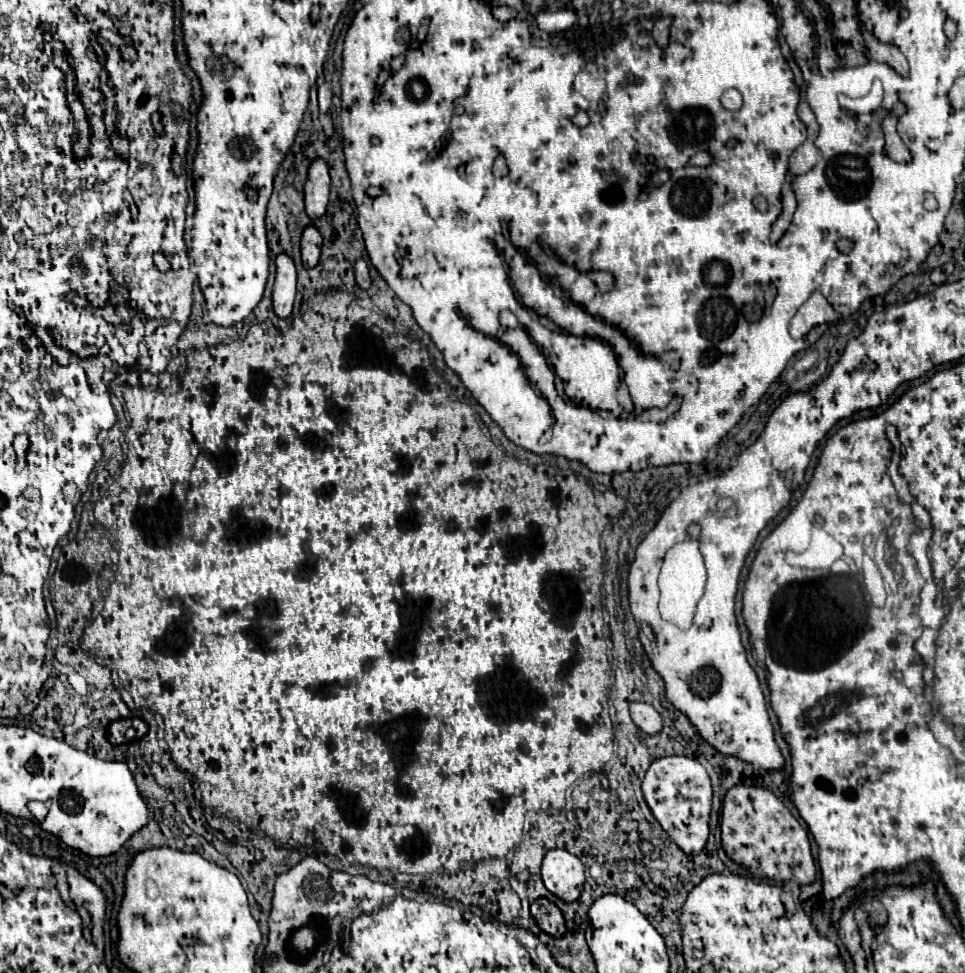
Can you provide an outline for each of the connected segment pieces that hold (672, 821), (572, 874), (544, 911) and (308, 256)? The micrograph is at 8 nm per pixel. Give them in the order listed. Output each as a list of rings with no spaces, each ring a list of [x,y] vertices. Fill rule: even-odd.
[[[662,756],[654,760],[642,780],[642,794],[658,824],[686,854],[702,852],[708,838],[712,786],[700,762],[688,756]]]
[[[548,850],[542,860],[542,880],[544,886],[562,898],[564,902],[578,900],[582,886],[584,886],[584,866],[578,856],[570,854],[568,850]]]
[[[538,898],[532,902],[530,910],[532,910],[532,918],[540,926],[540,930],[544,930],[550,936],[564,936],[566,934],[564,916],[554,902],[550,902],[546,898]]]
[[[308,226],[302,232],[302,262],[306,268],[314,268],[320,260],[320,246],[322,246],[322,236],[314,226]]]

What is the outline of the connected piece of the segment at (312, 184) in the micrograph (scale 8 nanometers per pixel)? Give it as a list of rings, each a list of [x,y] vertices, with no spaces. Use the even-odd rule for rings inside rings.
[[[316,158],[308,168],[308,178],[304,184],[304,202],[306,202],[306,214],[316,220],[326,212],[330,194],[330,176],[328,166],[322,158]]]

